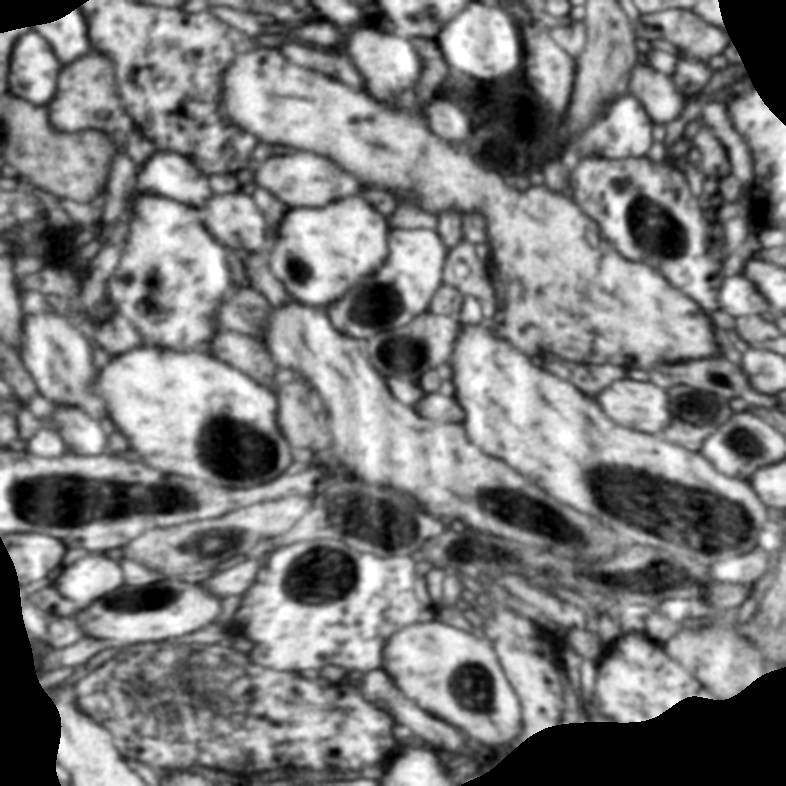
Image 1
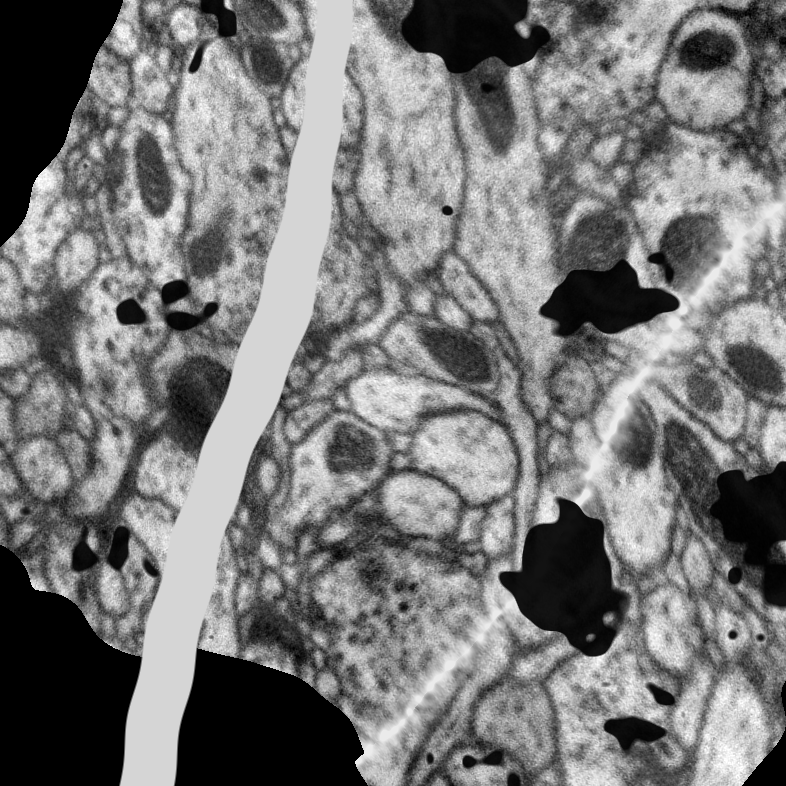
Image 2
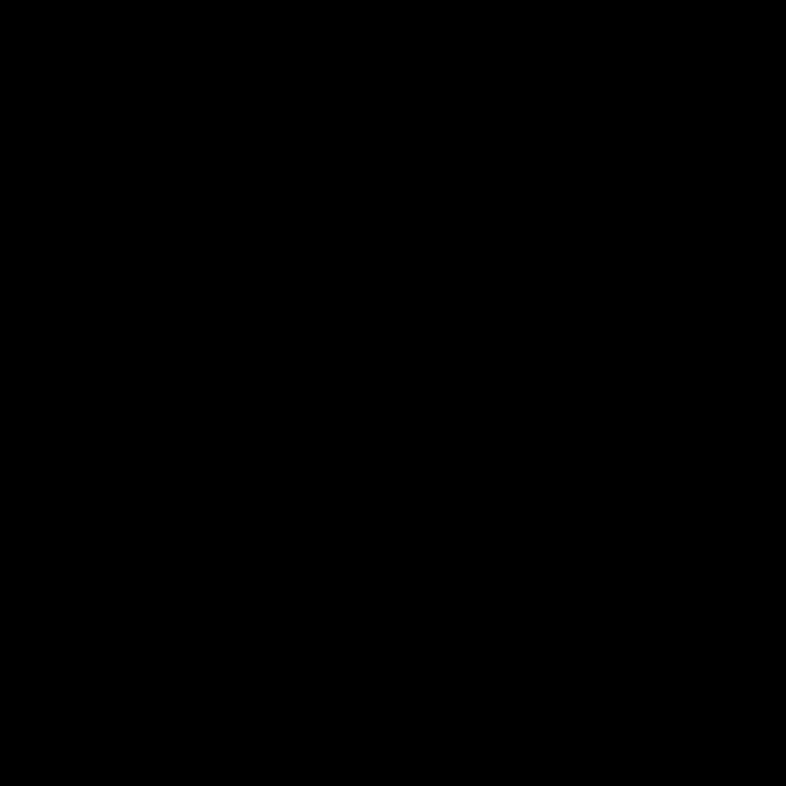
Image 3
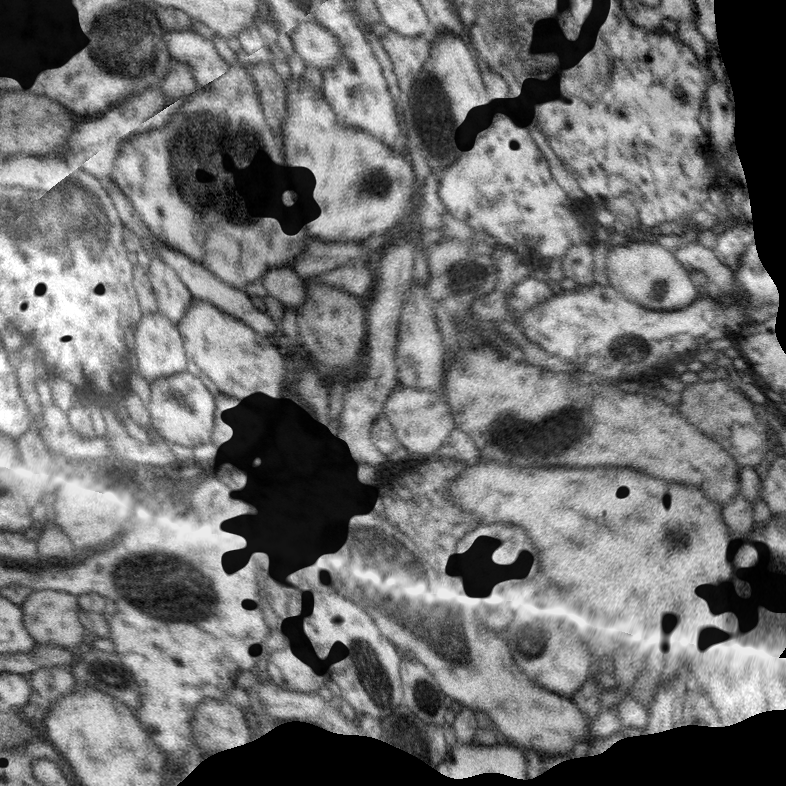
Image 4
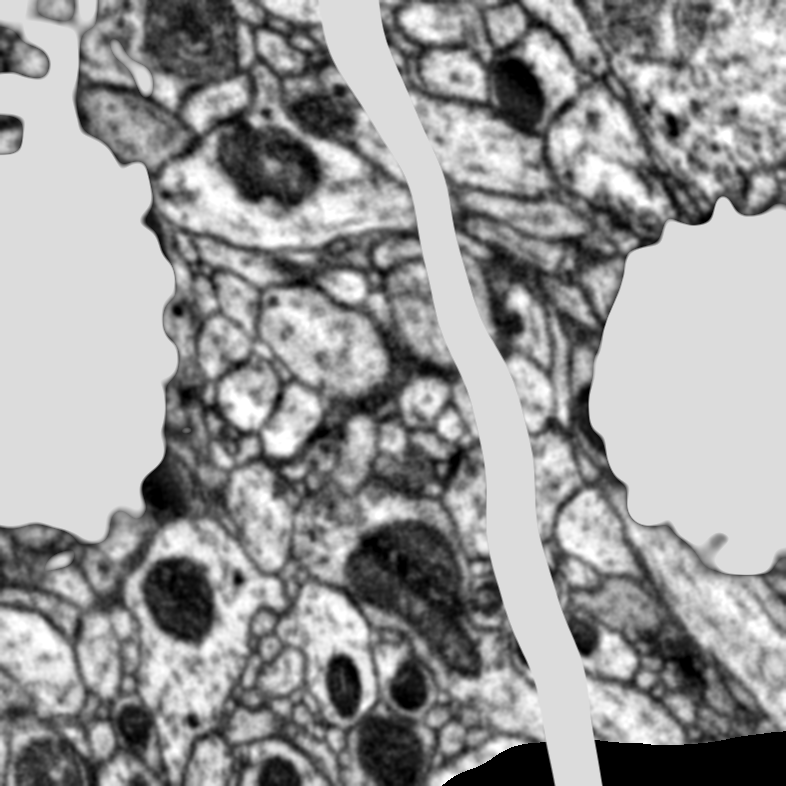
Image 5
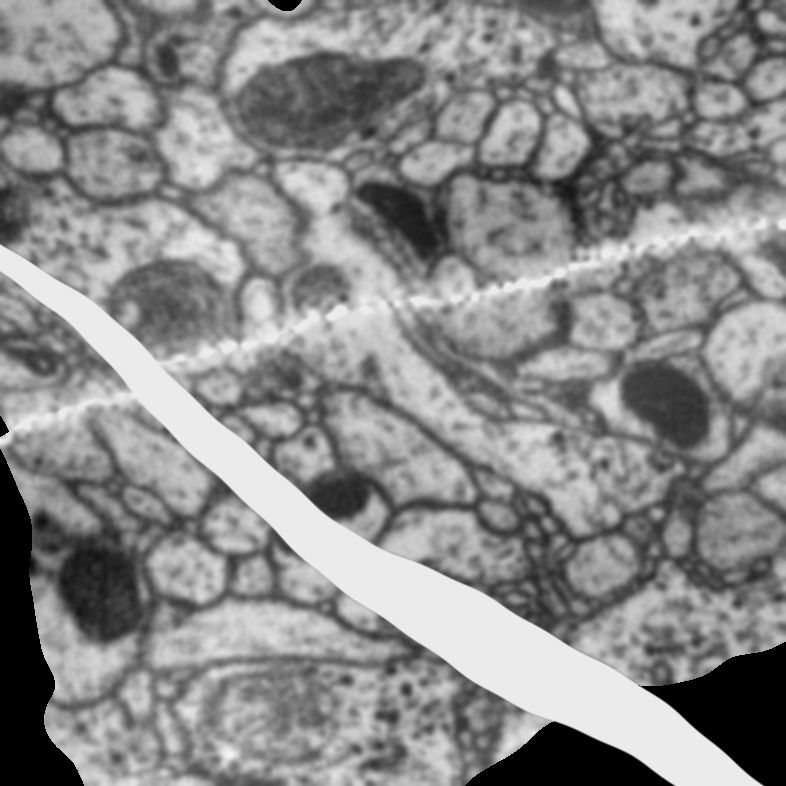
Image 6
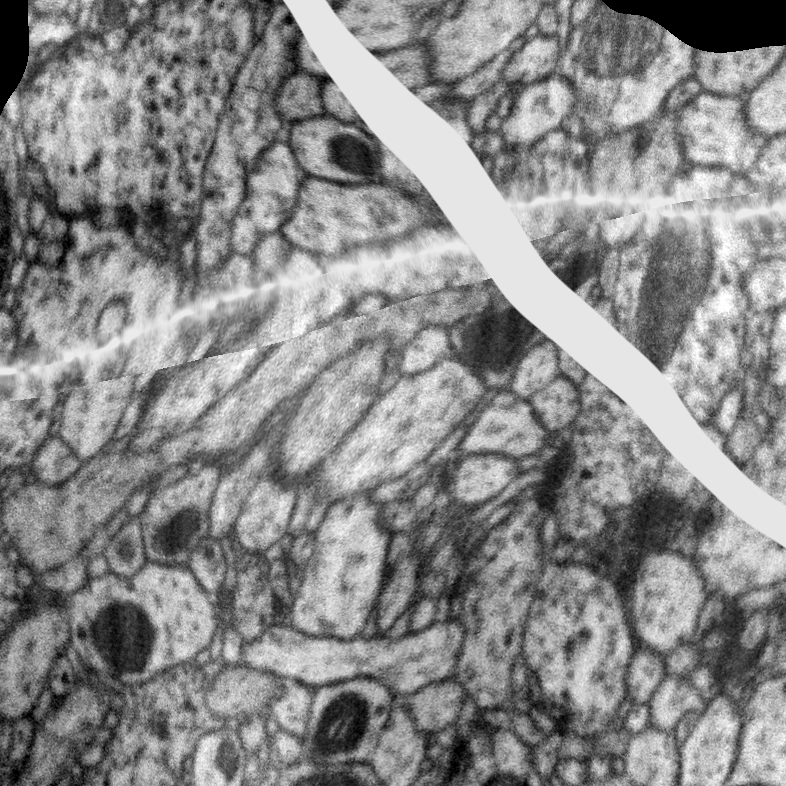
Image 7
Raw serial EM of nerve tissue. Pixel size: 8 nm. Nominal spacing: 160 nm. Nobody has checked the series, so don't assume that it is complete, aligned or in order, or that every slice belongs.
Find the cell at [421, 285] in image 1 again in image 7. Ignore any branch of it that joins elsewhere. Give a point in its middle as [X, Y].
[479, 478]

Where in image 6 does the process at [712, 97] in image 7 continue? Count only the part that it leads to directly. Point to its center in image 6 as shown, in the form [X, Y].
[200, 147]

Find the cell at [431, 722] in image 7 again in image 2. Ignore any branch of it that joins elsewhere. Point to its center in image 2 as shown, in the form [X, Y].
[78, 254]

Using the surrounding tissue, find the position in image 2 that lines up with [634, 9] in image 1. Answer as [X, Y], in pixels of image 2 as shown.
[36, 365]

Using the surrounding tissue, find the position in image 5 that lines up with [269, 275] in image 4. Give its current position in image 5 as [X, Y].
[332, 232]

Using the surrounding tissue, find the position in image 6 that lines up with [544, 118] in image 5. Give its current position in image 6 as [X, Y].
[371, 508]

